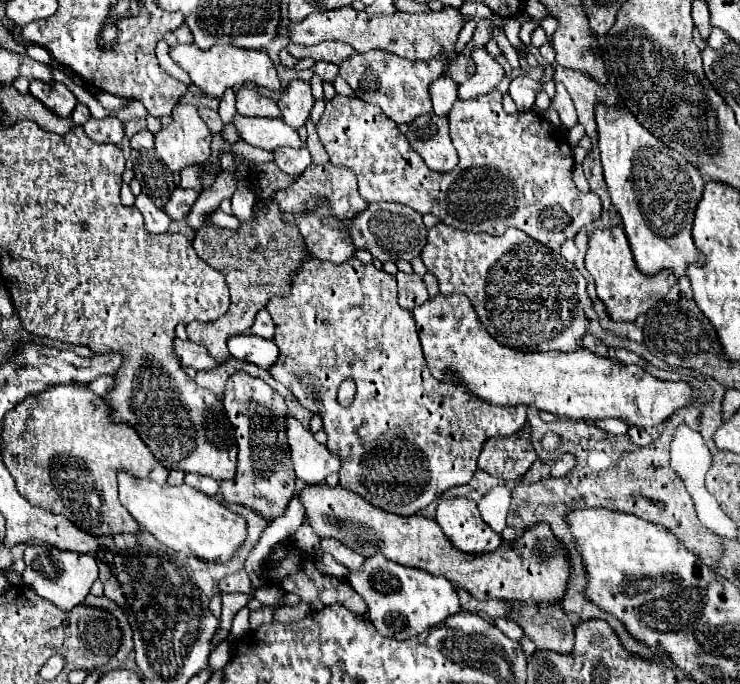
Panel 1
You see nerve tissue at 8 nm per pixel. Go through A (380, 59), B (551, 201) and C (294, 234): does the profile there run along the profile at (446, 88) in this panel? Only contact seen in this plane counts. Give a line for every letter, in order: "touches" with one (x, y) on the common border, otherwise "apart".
A: touches (430, 95)
B: touches (452, 106)
C: apart

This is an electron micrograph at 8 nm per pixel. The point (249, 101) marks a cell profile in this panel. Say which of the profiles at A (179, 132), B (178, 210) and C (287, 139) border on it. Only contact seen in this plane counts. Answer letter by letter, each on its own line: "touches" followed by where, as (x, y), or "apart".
A: apart
B: apart
C: touches (258, 116)

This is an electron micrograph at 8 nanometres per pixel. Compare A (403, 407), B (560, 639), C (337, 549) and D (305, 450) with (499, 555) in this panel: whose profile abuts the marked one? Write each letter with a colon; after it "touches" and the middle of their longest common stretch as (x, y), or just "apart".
A: touches (374, 505)
B: touches (534, 603)
C: touches (346, 546)
D: touches (313, 483)

